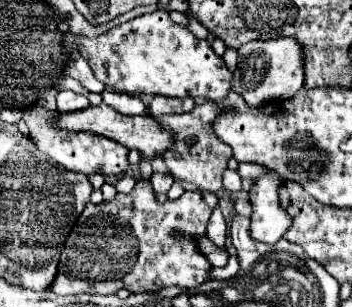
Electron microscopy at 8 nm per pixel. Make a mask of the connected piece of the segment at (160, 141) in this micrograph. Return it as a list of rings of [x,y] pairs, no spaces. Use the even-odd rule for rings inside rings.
[[[100,103],[98,107],[88,107],[82,111],[72,111],[72,113],[58,113],[58,121],[56,127],[68,133],[78,133],[78,131],[88,131],[88,133],[96,133],[96,135],[104,135],[108,139],[114,139],[118,143],[122,143],[128,149],[138,149],[142,153],[142,161],[140,161],[140,175],[136,177],[138,181],[148,181],[150,179],[150,159],[154,155],[158,155],[158,151],[166,151],[166,147],[170,147],[170,135],[166,135],[162,131],[162,127],[158,127],[154,123],[154,119],[150,119],[148,115],[122,115],[118,111],[114,111],[110,105]]]

